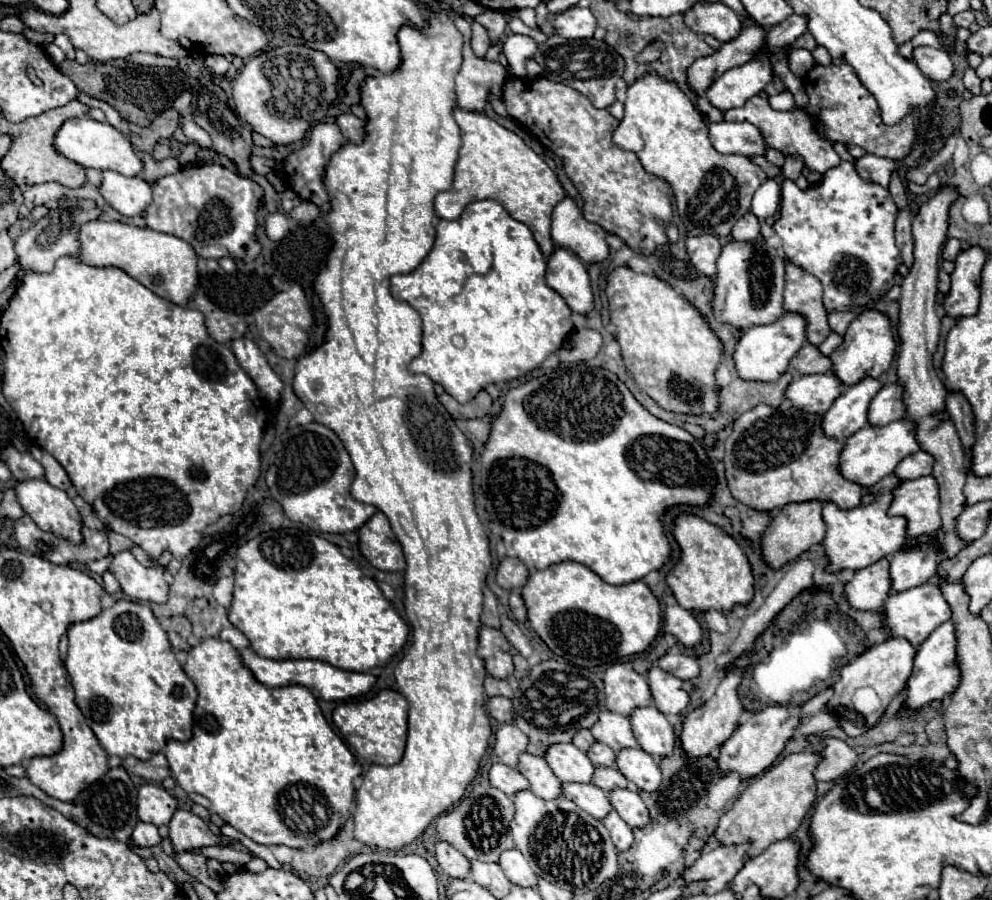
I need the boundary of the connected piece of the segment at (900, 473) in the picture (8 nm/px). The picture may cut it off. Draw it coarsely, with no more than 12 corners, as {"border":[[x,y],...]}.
{"border":[[926,451],[904,457],[894,475],[900,481],[932,473],[934,457]]}

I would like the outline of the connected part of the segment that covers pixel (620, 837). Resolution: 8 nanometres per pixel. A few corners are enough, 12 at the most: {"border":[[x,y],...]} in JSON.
{"border":[[612,809],[604,819],[614,845],[624,851],[632,845],[632,829]]}

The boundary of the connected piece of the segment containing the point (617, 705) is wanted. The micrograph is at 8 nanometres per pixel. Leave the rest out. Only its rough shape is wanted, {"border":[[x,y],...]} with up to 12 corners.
{"border":[[628,663],[604,673],[606,707],[630,715],[650,705],[646,677]]}

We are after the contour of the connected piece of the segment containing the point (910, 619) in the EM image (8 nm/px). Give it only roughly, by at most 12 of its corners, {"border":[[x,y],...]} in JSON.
{"border":[[934,581],[890,595],[882,627],[920,645],[950,619]]}

